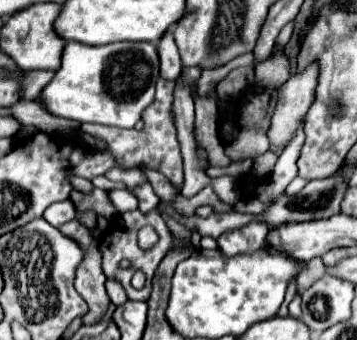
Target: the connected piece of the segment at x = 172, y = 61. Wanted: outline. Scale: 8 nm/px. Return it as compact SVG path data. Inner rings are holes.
M166 31L162 35L162 39L156 43L156 49L158 49L158 57L160 57L160 77L174 81L182 71L182 61L180 61L172 31Z

